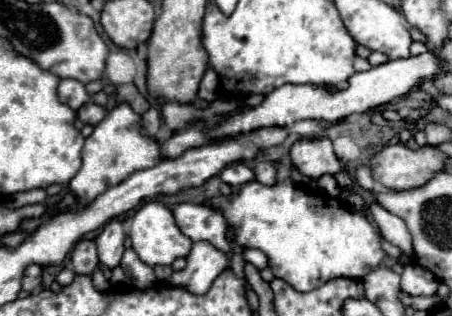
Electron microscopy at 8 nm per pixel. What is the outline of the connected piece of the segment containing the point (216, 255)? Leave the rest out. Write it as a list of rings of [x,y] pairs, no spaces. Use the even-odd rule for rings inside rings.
[[[196,241],[190,255],[186,257],[186,267],[176,271],[168,283],[188,289],[190,293],[202,295],[210,289],[212,281],[228,267],[230,259],[220,249],[214,249],[208,241]]]

